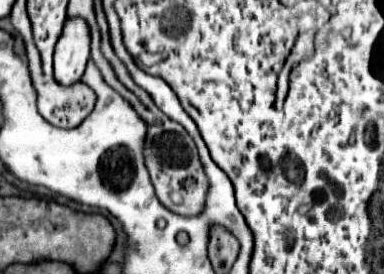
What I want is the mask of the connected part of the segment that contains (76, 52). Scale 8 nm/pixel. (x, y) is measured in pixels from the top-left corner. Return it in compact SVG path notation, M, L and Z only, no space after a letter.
M70 19L54 51L54 77L60 85L70 87L84 75L90 59L90 31L82 19Z

